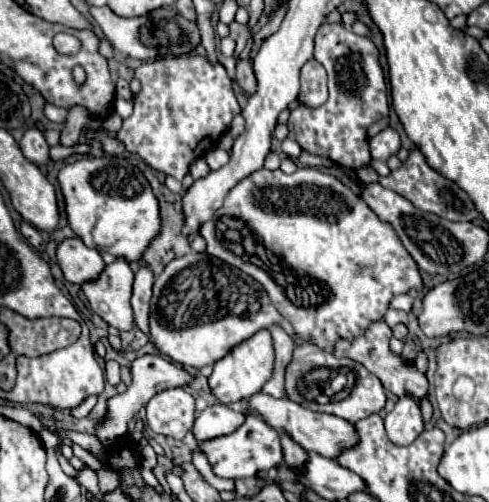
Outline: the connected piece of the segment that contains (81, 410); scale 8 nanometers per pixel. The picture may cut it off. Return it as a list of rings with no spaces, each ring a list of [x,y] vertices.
[[[90,396],[84,402],[82,402],[78,407],[71,411],[74,418],[86,417],[97,403],[97,396]]]

